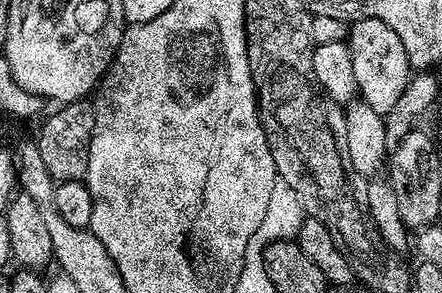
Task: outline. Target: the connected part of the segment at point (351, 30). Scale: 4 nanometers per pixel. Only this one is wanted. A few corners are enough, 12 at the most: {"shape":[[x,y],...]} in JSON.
{"shape":[[391,25],[348,28],[357,94],[388,115],[411,78]]}

